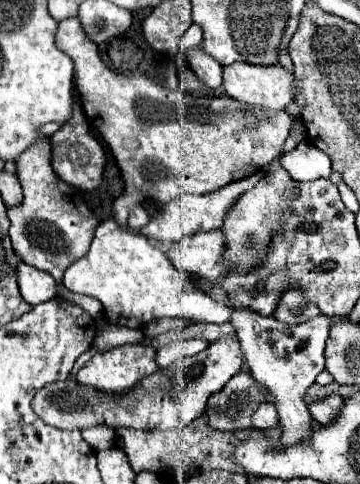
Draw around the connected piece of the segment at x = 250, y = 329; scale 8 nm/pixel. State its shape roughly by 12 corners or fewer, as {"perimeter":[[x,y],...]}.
{"perimeter":[[234,309],[250,375],[274,401],[282,443],[308,439],[304,395],[334,319],[288,325]]}

